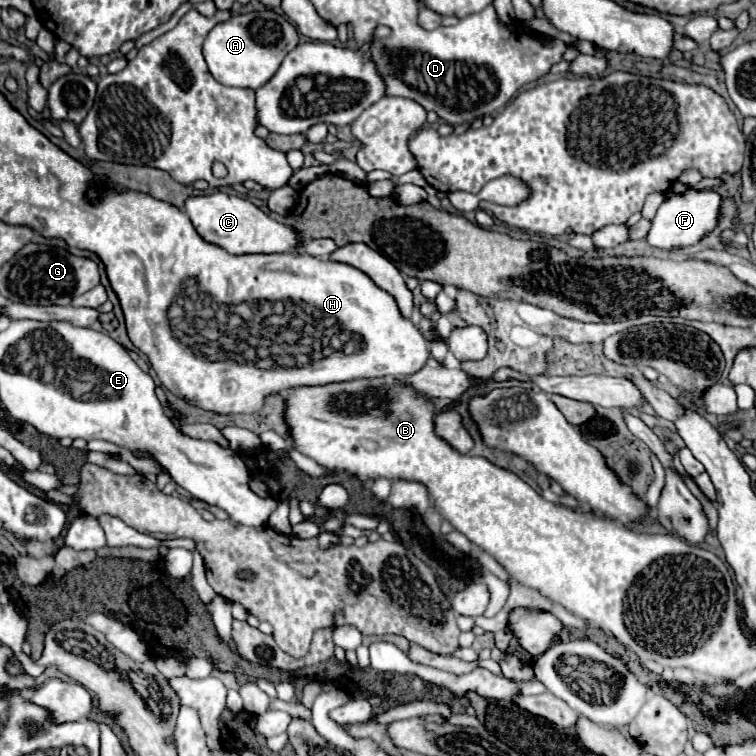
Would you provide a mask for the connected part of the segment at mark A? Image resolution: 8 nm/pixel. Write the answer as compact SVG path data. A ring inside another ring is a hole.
M264 10L240 14L222 24L216 24L204 40L202 54L210 74L220 84L258 90L276 74L280 62L292 48L296 48L296 44L298 44L296 28L276 12Z

